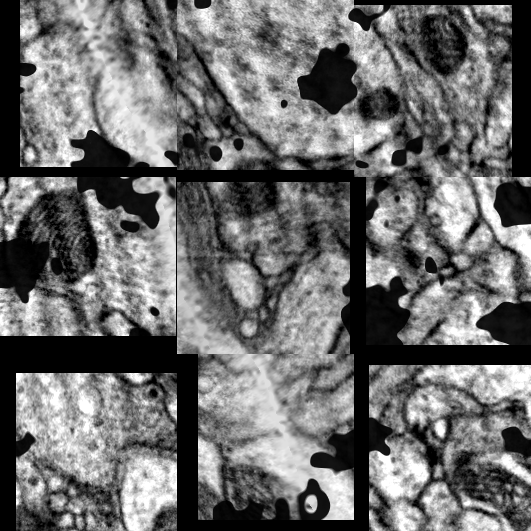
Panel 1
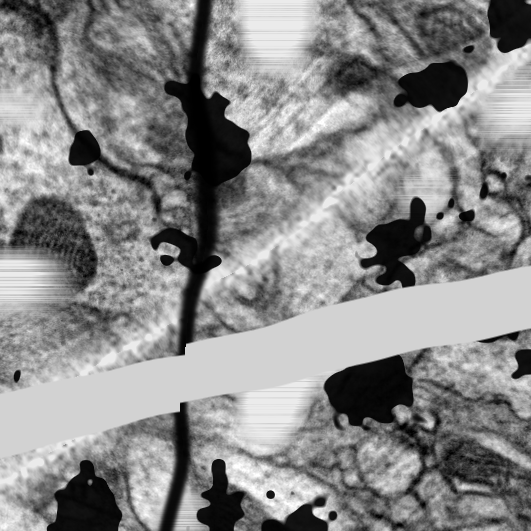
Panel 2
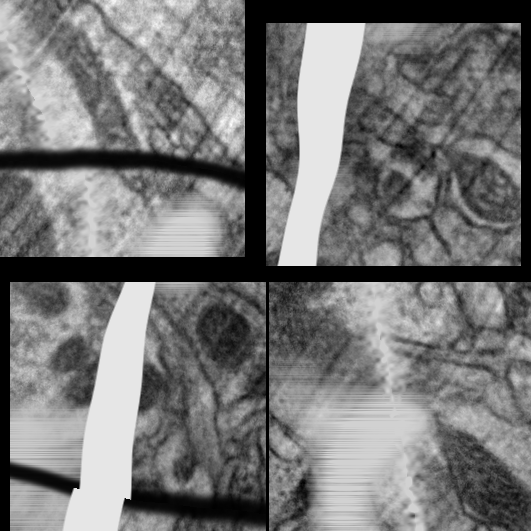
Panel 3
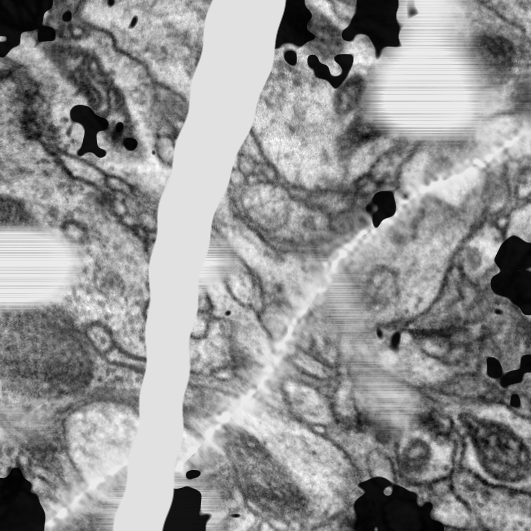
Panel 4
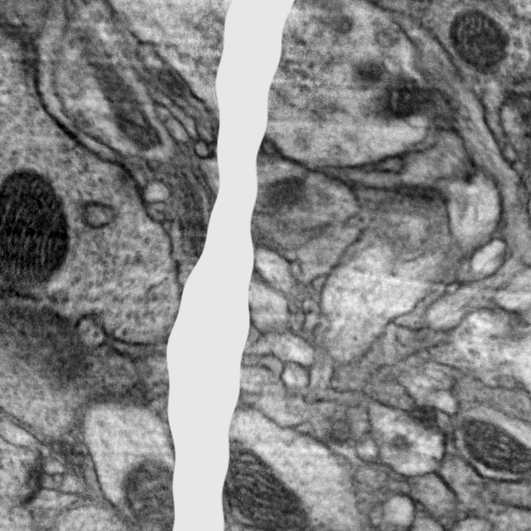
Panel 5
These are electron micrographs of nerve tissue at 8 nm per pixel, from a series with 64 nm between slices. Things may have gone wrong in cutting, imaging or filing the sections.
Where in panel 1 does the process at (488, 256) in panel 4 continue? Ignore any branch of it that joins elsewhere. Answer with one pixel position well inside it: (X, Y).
(482, 240)

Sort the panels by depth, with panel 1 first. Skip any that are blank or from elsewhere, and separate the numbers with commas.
1, 2, 5, 3, 4

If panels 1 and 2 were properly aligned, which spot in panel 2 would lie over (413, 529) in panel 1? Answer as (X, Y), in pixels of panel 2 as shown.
(405, 518)

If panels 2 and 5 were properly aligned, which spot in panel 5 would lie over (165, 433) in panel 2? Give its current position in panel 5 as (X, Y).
(113, 404)

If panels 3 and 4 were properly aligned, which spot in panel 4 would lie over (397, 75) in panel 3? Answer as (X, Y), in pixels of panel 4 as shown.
(414, 350)

